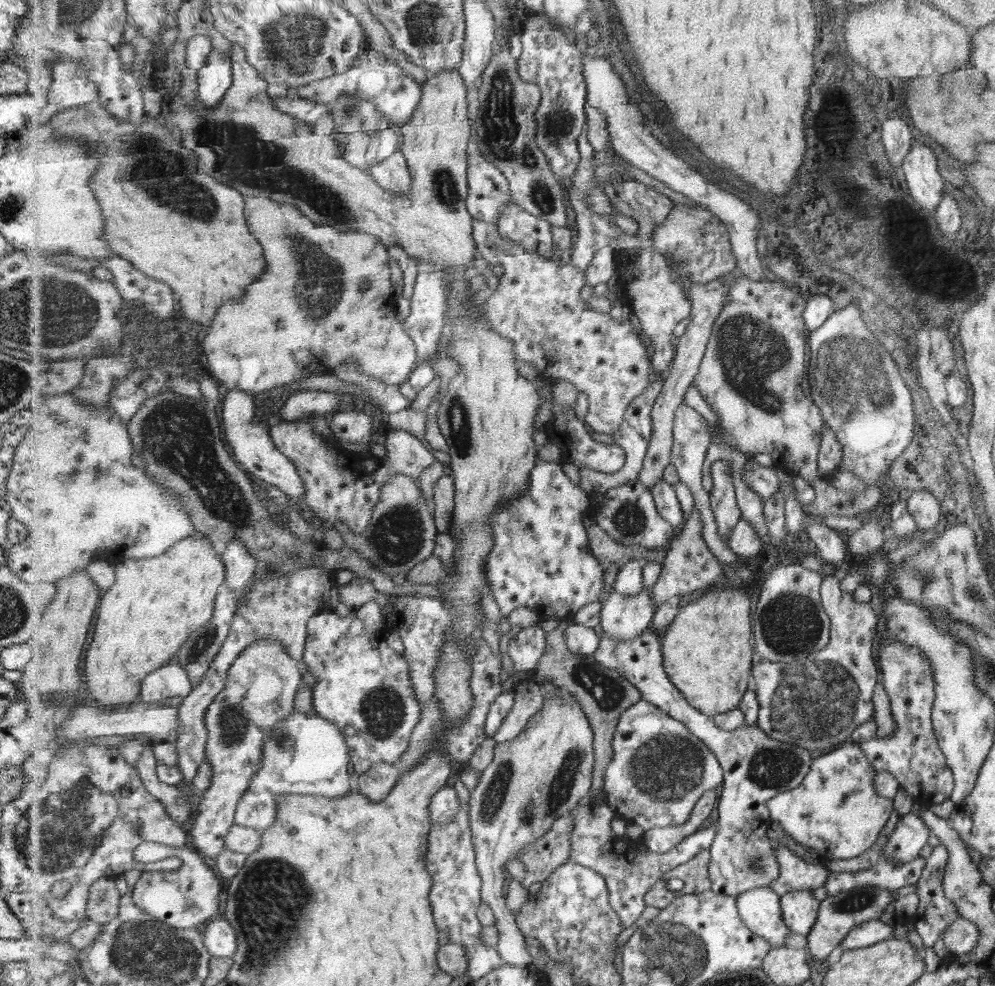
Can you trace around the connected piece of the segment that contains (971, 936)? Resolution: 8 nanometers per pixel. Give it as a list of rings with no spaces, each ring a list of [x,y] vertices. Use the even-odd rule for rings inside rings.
[[[958,917],[942,932],[945,948],[950,954],[965,954],[978,944],[979,930],[974,923]]]

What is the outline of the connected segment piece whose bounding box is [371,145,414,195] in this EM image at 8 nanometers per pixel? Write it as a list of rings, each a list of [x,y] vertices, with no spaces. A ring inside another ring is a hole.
[[[401,145],[400,150],[393,154],[391,158],[387,158],[387,160],[371,166],[371,172],[374,175],[375,181],[380,186],[383,186],[387,191],[391,191],[391,193],[395,193],[395,195],[407,195],[411,191],[411,186],[414,186],[411,169],[404,152],[401,150]]]

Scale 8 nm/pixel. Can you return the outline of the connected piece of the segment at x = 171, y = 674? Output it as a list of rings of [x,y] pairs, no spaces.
[[[173,658],[144,678],[140,700],[155,705],[179,706],[193,689],[190,672]]]

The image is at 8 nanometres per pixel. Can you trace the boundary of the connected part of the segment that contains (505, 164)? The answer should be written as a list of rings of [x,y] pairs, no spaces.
[[[503,44],[501,49],[500,53],[492,57],[489,66],[481,75],[480,91],[474,110],[477,150],[506,175],[515,203],[532,215],[548,220],[553,227],[567,226],[567,191],[561,187],[559,177],[552,170],[549,159],[536,141],[536,112],[541,106],[541,87],[521,78],[518,59],[513,58],[509,44]]]

